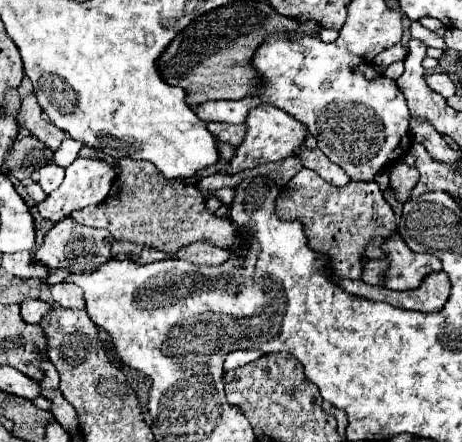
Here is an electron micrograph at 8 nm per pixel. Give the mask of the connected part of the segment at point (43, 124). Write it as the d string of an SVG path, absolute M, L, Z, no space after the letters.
M29 93L19 109L17 121L23 125L23 129L27 129L33 137L37 137L41 143L45 143L53 153L59 149L61 141L65 139L65 133L61 133L61 129L53 127L49 123L49 119L45 119L45 113L41 111L37 99L33 93Z

